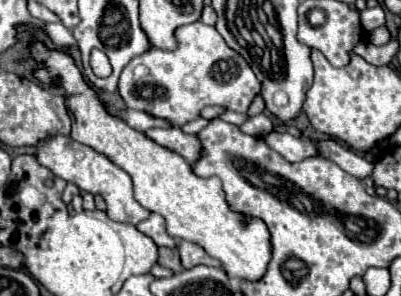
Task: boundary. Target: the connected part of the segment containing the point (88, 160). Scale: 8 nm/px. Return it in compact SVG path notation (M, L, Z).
M62 134L46 136L44 140L40 140L36 144L36 158L42 166L46 166L50 172L54 172L54 176L64 178L66 182L74 182L84 192L100 194L108 204L108 218L112 218L116 222L138 224L150 216L150 212L134 200L130 176L122 168L112 164L106 156L94 152L90 146L84 146L76 140L72 140L70 136L62 136Z

